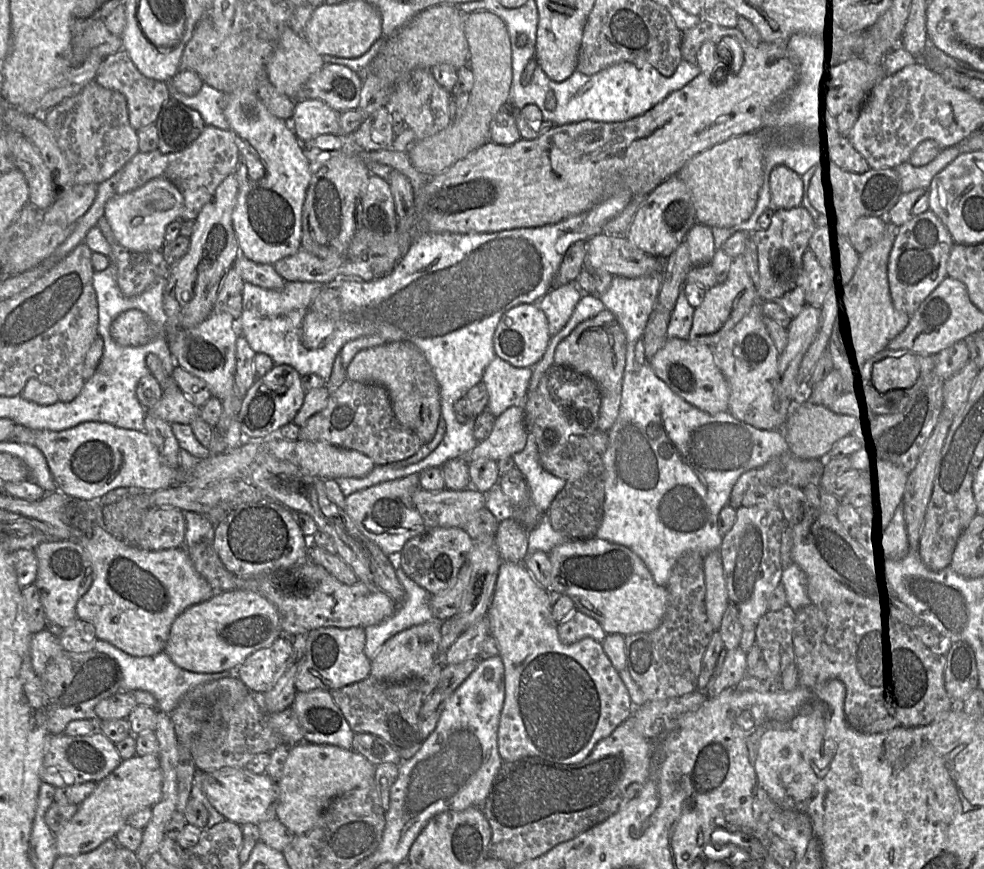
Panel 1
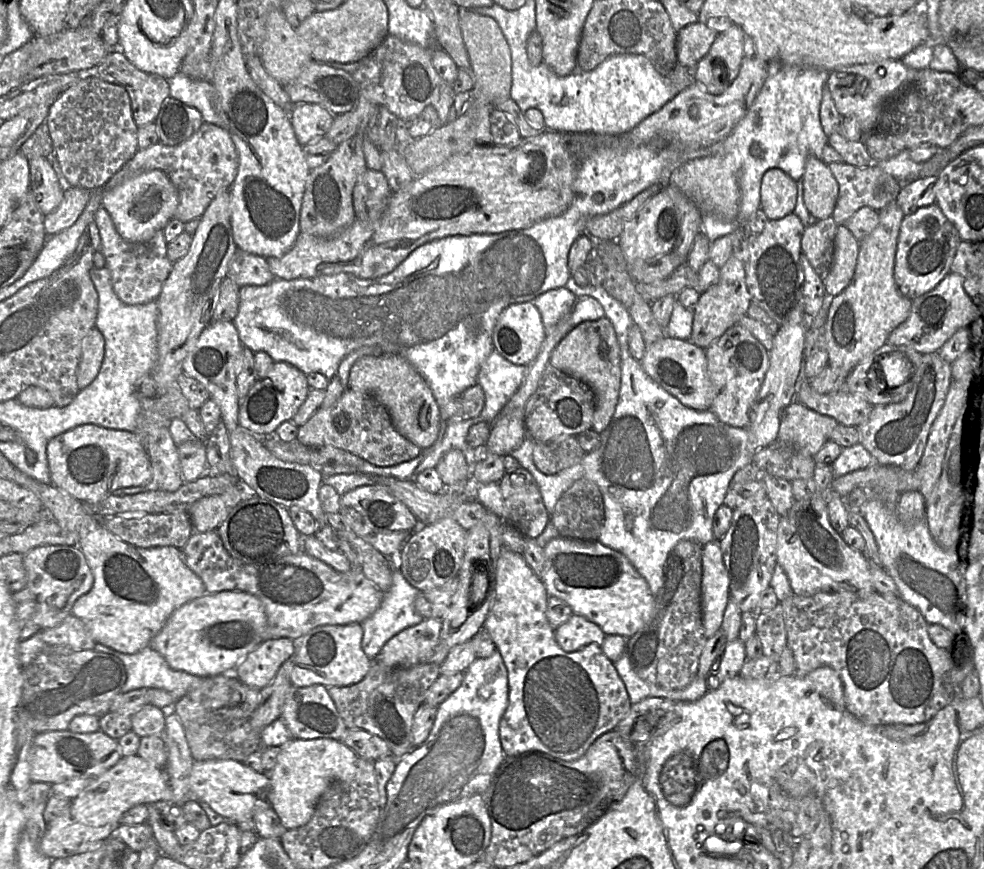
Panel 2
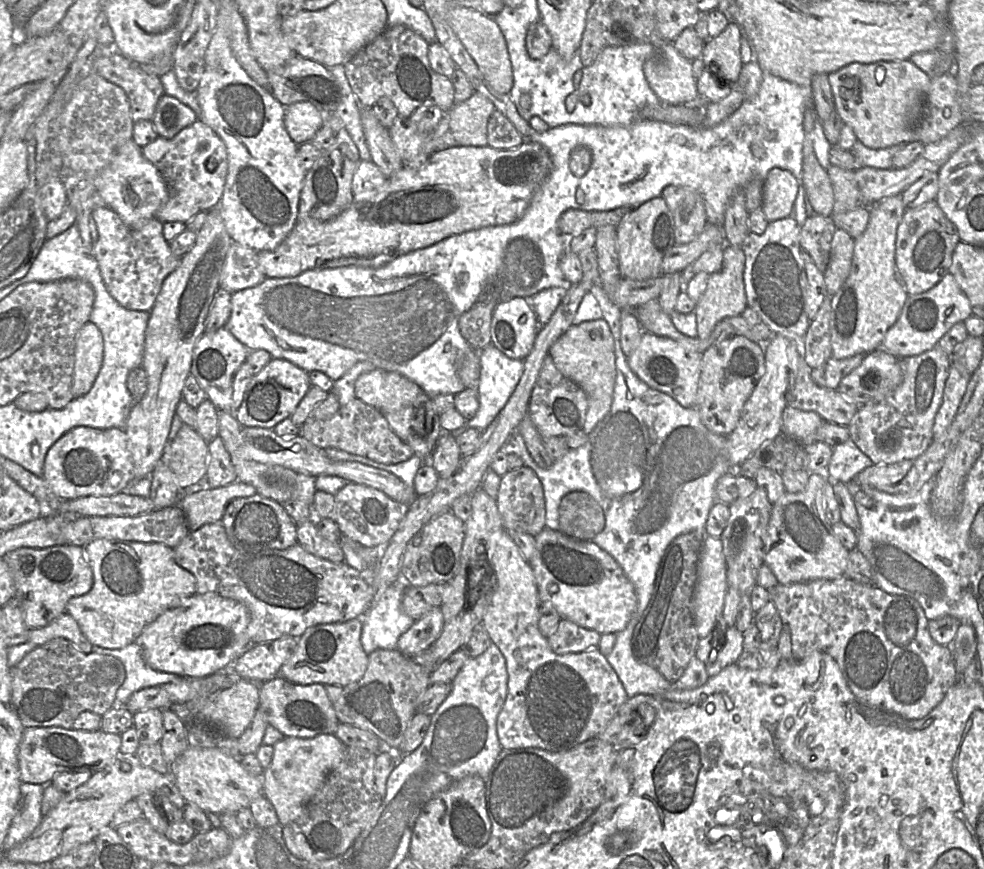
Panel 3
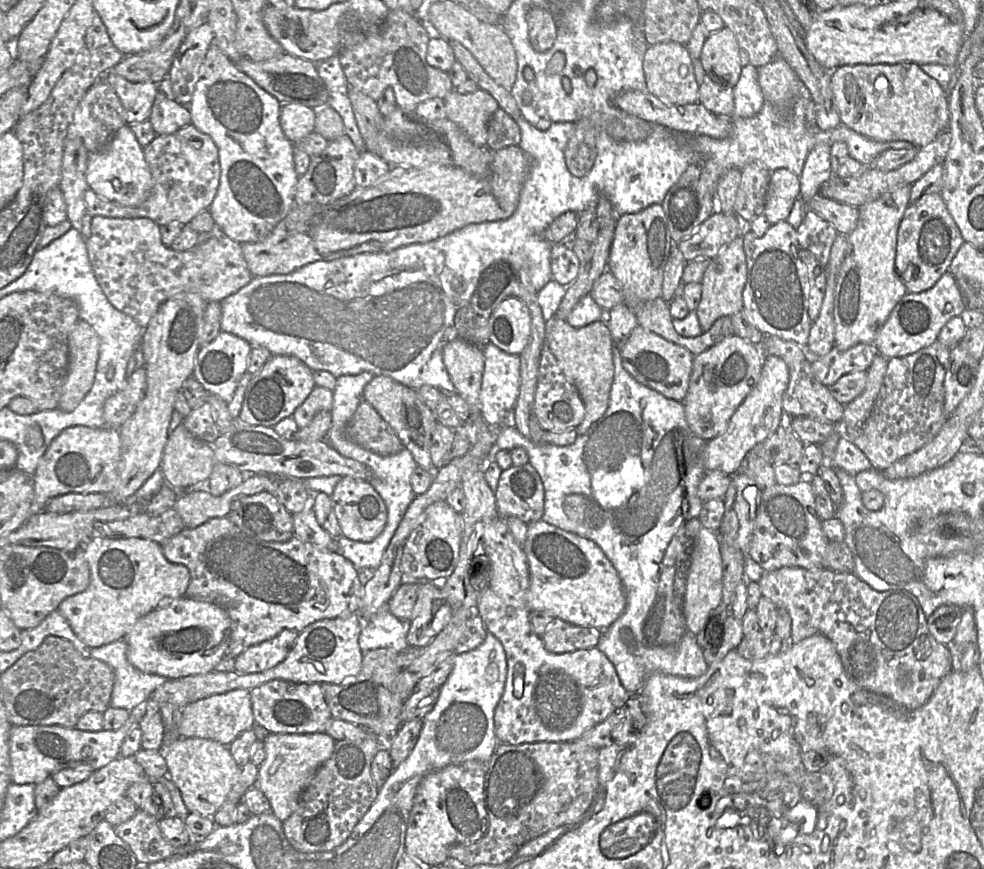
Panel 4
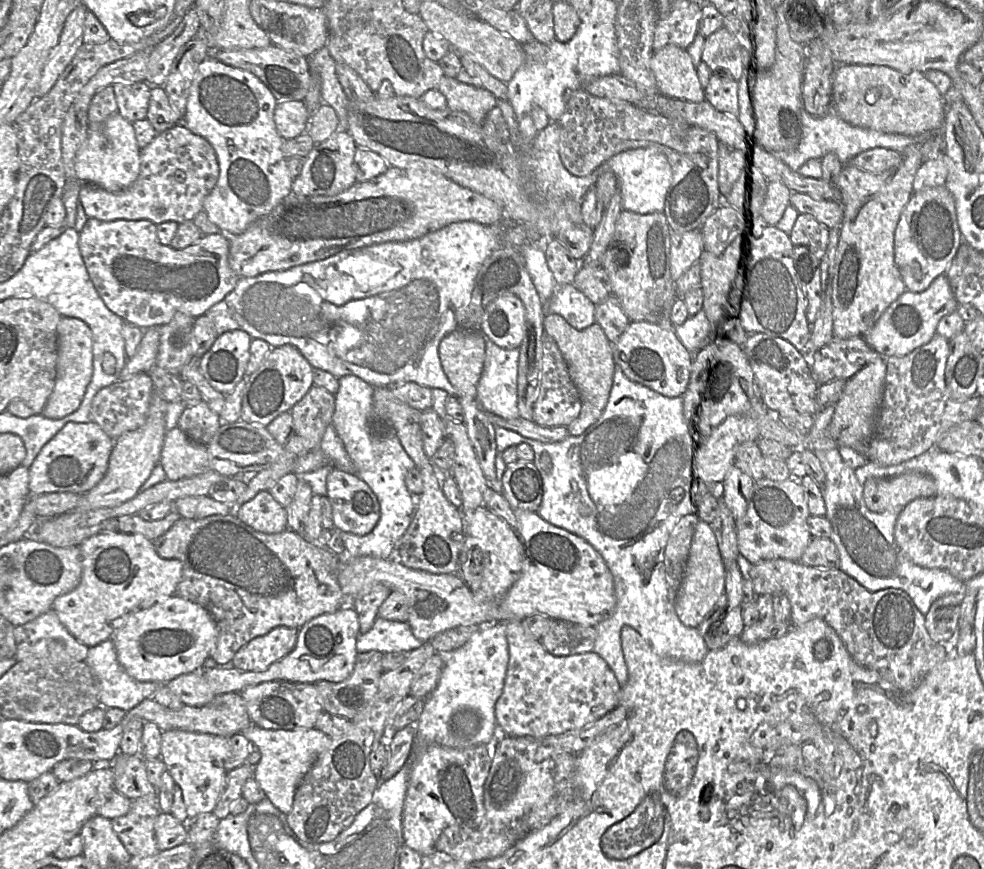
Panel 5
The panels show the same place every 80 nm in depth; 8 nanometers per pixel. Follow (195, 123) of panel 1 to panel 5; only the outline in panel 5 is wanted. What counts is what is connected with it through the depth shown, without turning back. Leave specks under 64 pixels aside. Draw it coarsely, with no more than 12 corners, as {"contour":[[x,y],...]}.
{"contour":[[163,86],[151,87],[147,120],[157,133],[181,122]]}

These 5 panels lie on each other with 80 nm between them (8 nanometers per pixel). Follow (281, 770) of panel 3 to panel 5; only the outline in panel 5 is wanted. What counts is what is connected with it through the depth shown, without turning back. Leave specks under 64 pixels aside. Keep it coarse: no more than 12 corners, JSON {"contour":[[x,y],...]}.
{"contour":[[317,728],[241,734],[259,748],[254,778],[288,815],[331,739]]}

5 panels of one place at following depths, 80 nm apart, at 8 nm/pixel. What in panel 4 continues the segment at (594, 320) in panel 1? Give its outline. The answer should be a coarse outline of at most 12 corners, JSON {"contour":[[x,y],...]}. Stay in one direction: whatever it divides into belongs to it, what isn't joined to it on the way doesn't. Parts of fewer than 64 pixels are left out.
{"contour":[[552,317],[545,343],[576,386],[584,434],[606,411],[614,379],[605,321]]}

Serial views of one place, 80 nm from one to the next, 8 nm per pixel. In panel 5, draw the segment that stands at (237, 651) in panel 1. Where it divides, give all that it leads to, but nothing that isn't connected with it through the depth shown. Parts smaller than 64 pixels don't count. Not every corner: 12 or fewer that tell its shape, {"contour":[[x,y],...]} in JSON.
{"contour":[[173,595],[115,623],[118,661],[141,682],[200,671],[217,628]]}

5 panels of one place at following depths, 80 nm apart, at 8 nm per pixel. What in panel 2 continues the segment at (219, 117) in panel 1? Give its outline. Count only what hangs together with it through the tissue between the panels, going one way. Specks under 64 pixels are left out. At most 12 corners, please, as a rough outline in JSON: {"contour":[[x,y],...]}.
{"contour":[[181,72],[167,79],[169,96],[219,126],[212,83]]}

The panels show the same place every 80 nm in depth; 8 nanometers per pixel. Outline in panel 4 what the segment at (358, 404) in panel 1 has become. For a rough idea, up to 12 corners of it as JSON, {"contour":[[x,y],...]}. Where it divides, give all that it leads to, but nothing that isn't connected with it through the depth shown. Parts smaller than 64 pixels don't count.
{"contour":[[364,400],[347,423],[351,442],[382,456],[404,448]]}

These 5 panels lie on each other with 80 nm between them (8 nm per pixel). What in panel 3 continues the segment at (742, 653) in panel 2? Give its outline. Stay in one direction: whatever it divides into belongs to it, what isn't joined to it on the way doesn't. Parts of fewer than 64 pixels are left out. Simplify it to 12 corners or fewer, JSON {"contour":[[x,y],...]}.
{"contour":[[737,627],[726,630],[723,646],[705,663],[709,677],[737,662],[744,634]]}

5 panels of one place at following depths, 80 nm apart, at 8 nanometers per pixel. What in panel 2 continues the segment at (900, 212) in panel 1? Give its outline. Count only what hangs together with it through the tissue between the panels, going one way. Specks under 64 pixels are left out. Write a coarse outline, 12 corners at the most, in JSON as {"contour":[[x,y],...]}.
{"contour":[[936,176],[902,185],[895,201],[904,216],[935,203]]}

